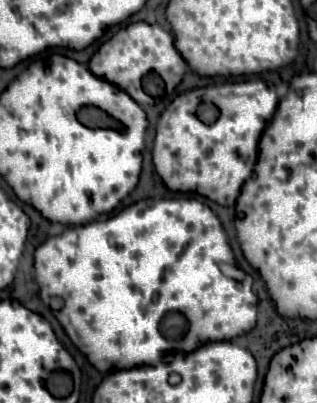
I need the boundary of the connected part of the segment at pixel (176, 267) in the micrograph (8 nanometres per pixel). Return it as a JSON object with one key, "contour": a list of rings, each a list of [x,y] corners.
{"contour":[[[196,198],[156,200],[156,202],[140,200],[140,202],[130,204],[128,208],[124,208],[122,212],[118,212],[116,216],[112,216],[108,220],[90,222],[90,224],[74,226],[74,228],[66,228],[62,232],[62,236],[48,238],[34,252],[34,272],[36,272],[36,284],[40,288],[42,302],[48,304],[48,306],[50,306],[52,298],[60,298],[64,302],[62,308],[60,310],[52,310],[52,314],[62,324],[62,328],[68,334],[68,338],[72,340],[72,344],[82,354],[86,354],[88,362],[102,374],[116,372],[116,370],[124,370],[124,368],[134,368],[134,366],[156,366],[170,352],[192,352],[198,346],[202,346],[204,342],[230,340],[230,338],[236,338],[236,336],[248,332],[250,328],[254,328],[254,324],[256,324],[256,304],[258,304],[258,298],[256,298],[256,294],[252,289],[252,277],[246,276],[241,282],[236,282],[232,278],[226,278],[218,270],[218,262],[234,262],[232,250],[228,246],[226,234],[222,230],[220,220],[216,218],[216,214],[206,204],[198,202]]]}

